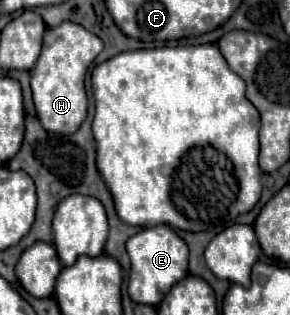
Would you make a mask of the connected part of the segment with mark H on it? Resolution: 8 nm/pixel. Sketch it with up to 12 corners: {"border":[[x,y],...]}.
{"border":[[72,22],[46,30],[30,72],[46,132],[88,112],[84,76],[104,44]]}

